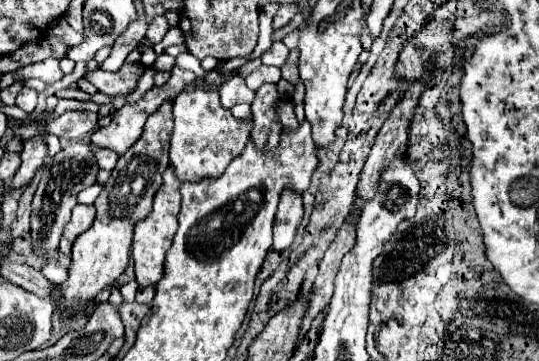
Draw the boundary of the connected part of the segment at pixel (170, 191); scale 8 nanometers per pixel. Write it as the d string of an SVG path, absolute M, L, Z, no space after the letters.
M166 169L164 183L154 195L154 209L148 215L148 219L138 221L134 227L134 239L132 239L132 259L134 259L134 275L138 281L138 287L150 287L156 285L164 277L164 259L168 253L168 247L172 247L172 235L176 235L176 217L180 211L180 181L174 177L172 169Z

